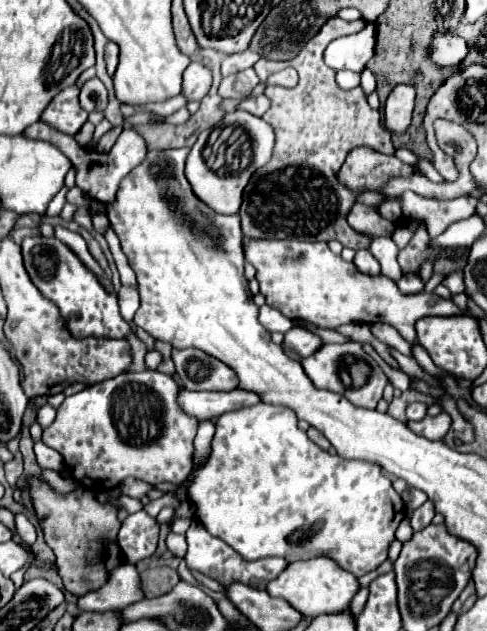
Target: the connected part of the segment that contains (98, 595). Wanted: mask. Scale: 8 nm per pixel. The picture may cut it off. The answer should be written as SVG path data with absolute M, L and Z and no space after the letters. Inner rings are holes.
M121 564L111 574L111 580L95 592L87 592L83 598L77 600L77 606L81 612L111 612L125 608L127 604L133 604L135 600L141 598L141 590L137 586L137 576L131 574L125 566L131 564Z

